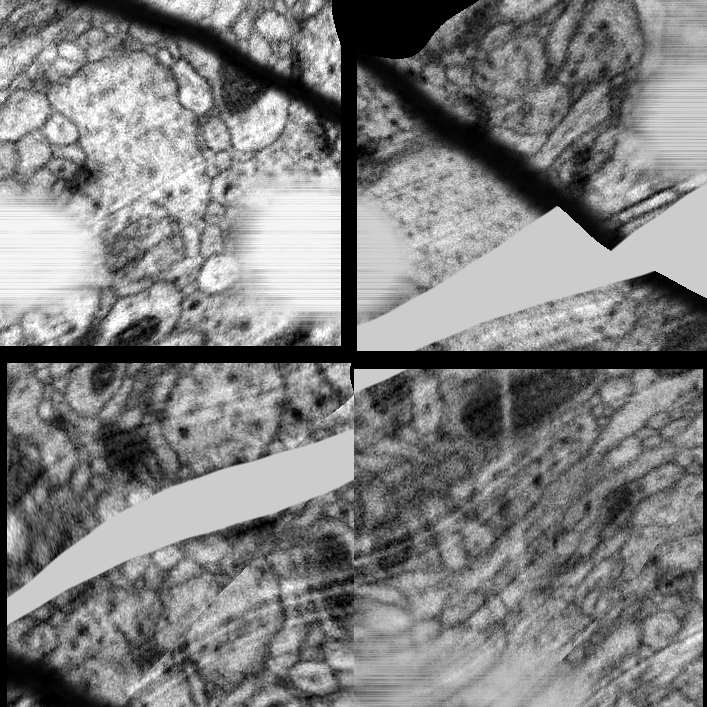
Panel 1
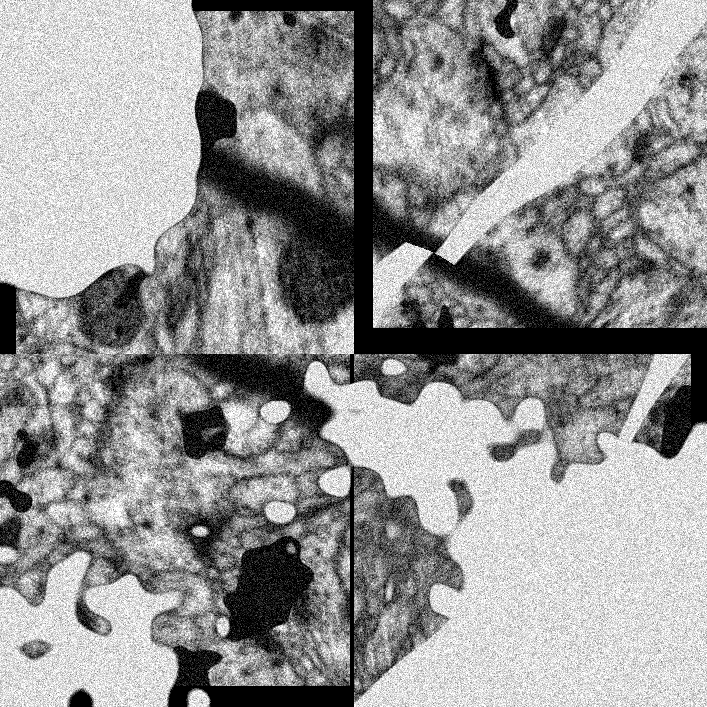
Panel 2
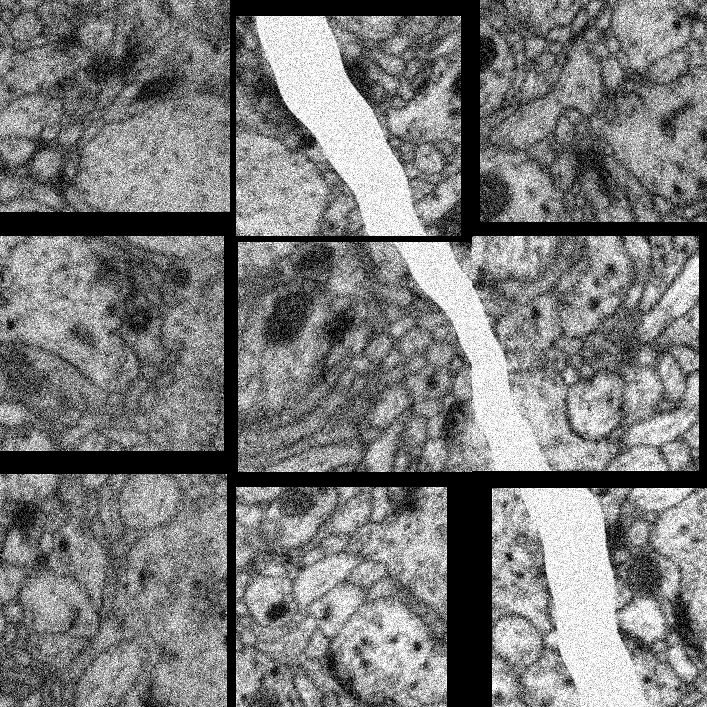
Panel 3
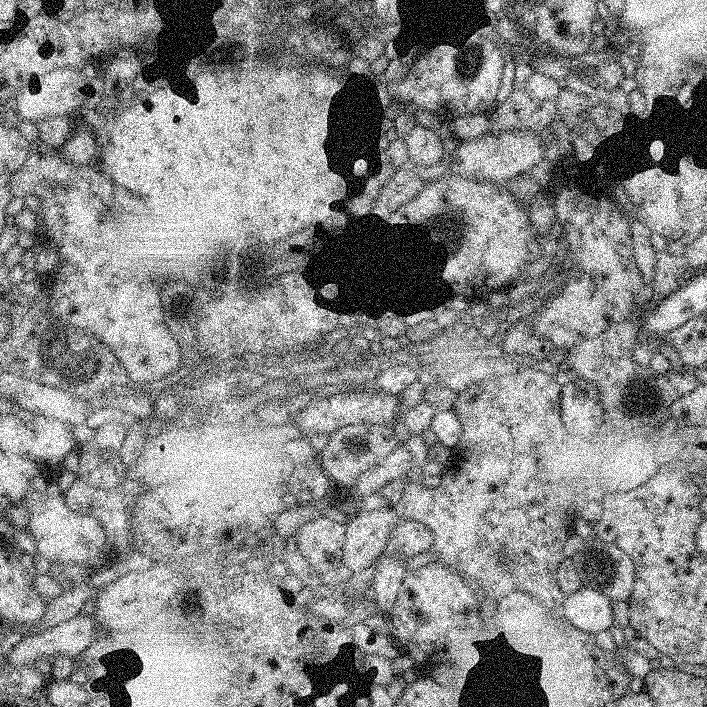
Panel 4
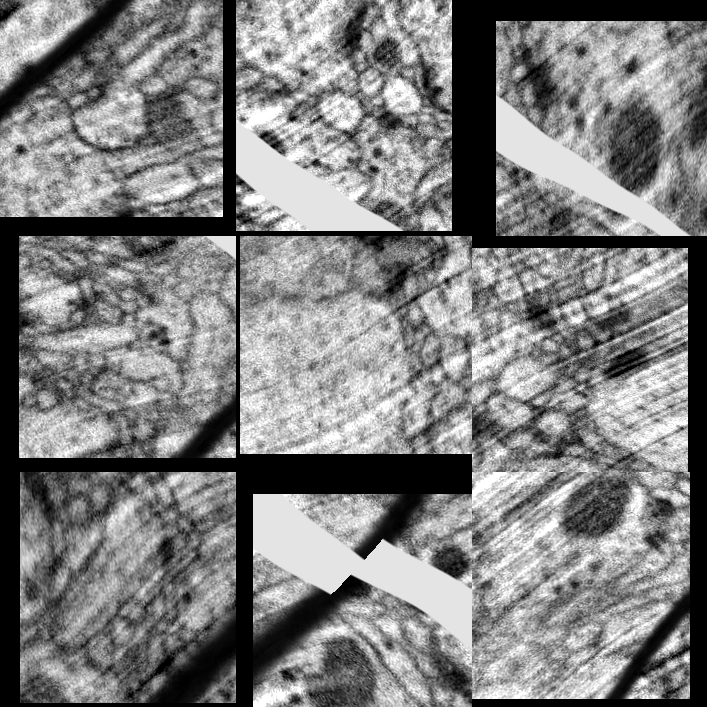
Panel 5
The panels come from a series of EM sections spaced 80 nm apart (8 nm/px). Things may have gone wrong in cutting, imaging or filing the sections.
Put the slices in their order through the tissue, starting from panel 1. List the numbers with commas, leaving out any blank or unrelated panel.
1, 4, 3, 5, 2

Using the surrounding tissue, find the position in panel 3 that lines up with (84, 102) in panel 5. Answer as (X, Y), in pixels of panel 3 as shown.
(578, 384)

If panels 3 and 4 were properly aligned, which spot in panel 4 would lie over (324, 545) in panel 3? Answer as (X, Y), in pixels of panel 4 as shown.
(380, 496)

